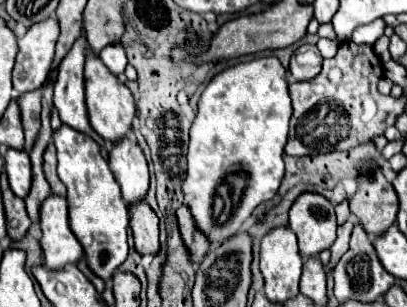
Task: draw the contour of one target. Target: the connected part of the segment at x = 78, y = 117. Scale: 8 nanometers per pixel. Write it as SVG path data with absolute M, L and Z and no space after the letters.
M83 32L75 40L73 48L67 52L67 56L63 58L59 66L53 104L59 110L63 124L69 124L71 128L87 132L99 142L99 136L93 132L89 124L87 106L85 106L85 86L83 86L83 72L81 72L85 62L85 52L87 52L87 36Z

